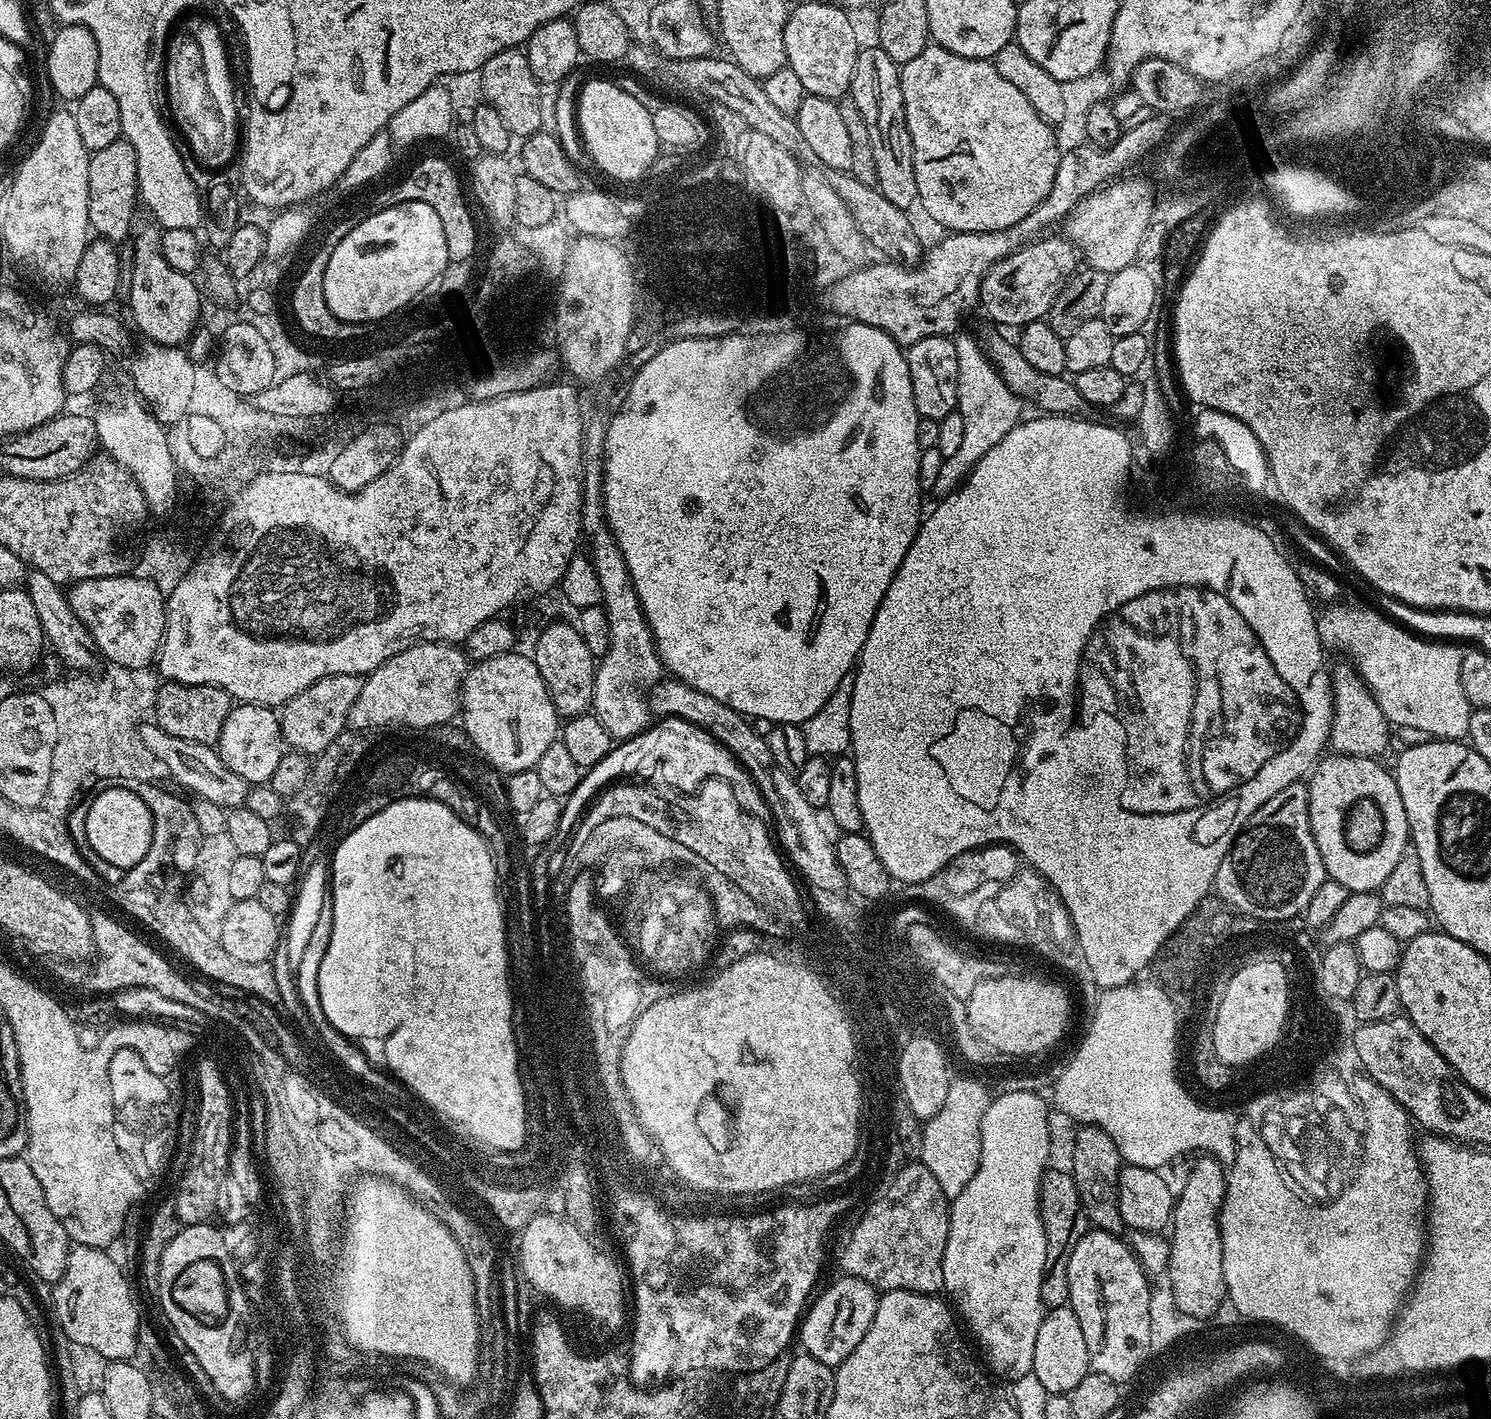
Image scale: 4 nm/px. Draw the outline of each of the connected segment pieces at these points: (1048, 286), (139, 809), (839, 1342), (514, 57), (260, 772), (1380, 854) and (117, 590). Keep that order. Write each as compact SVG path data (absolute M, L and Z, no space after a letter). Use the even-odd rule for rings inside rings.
M1044 236L1024 245L1012 255L1000 259L983 279L980 304L995 325L1021 328L1032 321L1047 317L1061 289L1077 271L1080 252L1067 237Z
M100 789L91 797L87 808L83 843L114 866L125 870L137 866L145 858L152 840L151 814L142 798L128 789Z
M841 1275L839 1279L807 1305L798 1325L799 1347L833 1370L843 1360L850 1358L850 1354L854 1354L854 1346L858 1346L858 1342L862 1342L862 1337L866 1335L866 1330L870 1330L878 1299L877 1289L871 1288L866 1282L846 1275Z
M507 48L494 58L490 58L480 67L481 94L483 103L489 104L502 118L506 130L510 130L513 137L527 138L541 131L544 112L540 109L540 91L542 85L534 78L530 70L527 51L520 48Z
M237 703L230 710L226 722L222 722L222 734L214 748L221 762L244 778L248 785L268 784L286 751L279 715L266 706Z
M1328 754L1317 763L1307 781L1310 828L1314 842L1318 842L1318 854L1322 854L1327 879L1342 882L1349 892L1379 890L1410 844L1406 806L1402 806L1402 794L1398 794L1396 777L1389 769L1387 772L1380 762L1370 756Z
M131 574L122 576L107 576L99 580L90 578L67 589L68 602L74 614L90 630L90 634L96 643L96 651L101 657L104 656L112 664L117 664L120 670L145 668L155 661L156 653L160 651L160 643L164 637L164 606L166 603L165 593L158 590L154 582L146 578L134 577Z

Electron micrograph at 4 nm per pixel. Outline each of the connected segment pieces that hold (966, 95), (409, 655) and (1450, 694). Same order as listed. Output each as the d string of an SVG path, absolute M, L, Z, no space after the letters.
M930 46L918 54L918 58L910 58L900 69L902 82L902 102L906 114L906 126L912 139L912 161L914 162L914 178L918 182L918 204L924 207L924 212L936 224L941 224L948 232L993 232L1006 230L1006 226L1014 226L1050 194L1050 186L1054 186L1054 174L1058 174L1058 162L1062 151L1061 145L1056 145L1053 125L1047 124L1026 102L1026 94L1021 94L1011 82L1006 82L1002 74L998 74L992 60L975 60L962 58L950 50L939 46Z
M421 642L394 654L381 668L375 668L363 677L362 694L350 706L348 724L356 730L398 728L394 730L433 730L455 721L458 716L458 689L468 673L470 661L463 647L447 642Z
M1343 602L1329 603L1316 618L1316 629L1320 642L1325 649L1337 648L1345 652L1356 673L1364 679L1364 684L1374 694L1376 701L1382 706L1382 712L1389 725L1396 728L1414 726L1415 729L1426 730L1438 740L1463 741L1470 730L1470 718L1473 714L1472 703L1462 694L1462 658L1464 652L1455 643L1437 642L1425 638L1401 626L1396 620L1389 618L1383 611L1375 612L1368 608L1351 608Z

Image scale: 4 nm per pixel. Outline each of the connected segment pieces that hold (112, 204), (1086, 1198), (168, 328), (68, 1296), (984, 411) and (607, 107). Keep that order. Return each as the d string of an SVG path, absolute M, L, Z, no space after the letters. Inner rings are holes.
M123 138L110 142L102 150L91 153L89 158L89 222L91 231L97 237L113 242L127 241L128 227L132 224L132 215L138 208L138 162L134 158L134 146Z
M1085 1124L1075 1130L1077 1131L1076 1141L1072 1144L1070 1171L1078 1186L1080 1201L1084 1212L1088 1215L1088 1223L1093 1229L1102 1232L1123 1233L1126 1225L1122 1218L1120 1195L1118 1194L1118 1182L1122 1167L1118 1146L1110 1133L1094 1127L1093 1124Z
M151 226L145 232L140 232L131 241L132 244L132 277L127 277L128 308L132 311L131 323L136 323L135 331L141 332L145 341L165 344L168 347L184 346L189 336L197 327L196 319L200 316L201 289L192 281L187 272L174 270L166 258L162 258L160 249L161 229Z
M85 1244L69 1247L66 1270L51 1289L59 1331L78 1346L98 1350L105 1362L132 1360L140 1344L140 1308L111 1251Z
M975 335L955 337L958 370L956 371L956 407L962 414L964 437L959 450L944 457L942 470L938 470L938 482L934 482L931 495L943 498L950 492L955 492L964 483L973 466L982 459L1010 430L1014 430L1021 423L1020 407L1022 401L1006 386L1000 377L1000 372L993 366L983 347Z
M592 80L579 91L576 119L579 123L579 136L587 155L608 176L616 180L638 181L638 173L645 166L656 164L656 151L662 145L658 134L652 132L647 117L642 114L638 98L626 94L612 80Z

